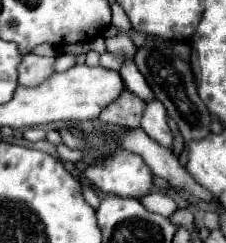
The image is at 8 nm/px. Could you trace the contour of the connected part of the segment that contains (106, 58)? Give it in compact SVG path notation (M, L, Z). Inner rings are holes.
M103 53L103 55L101 55L101 65L103 65L105 69L115 69L115 71L119 71L121 63L123 63L123 57L121 57L121 55L111 55L111 53Z

